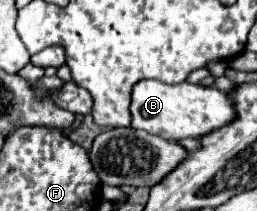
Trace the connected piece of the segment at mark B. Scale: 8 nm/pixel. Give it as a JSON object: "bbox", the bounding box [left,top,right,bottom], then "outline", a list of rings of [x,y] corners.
{"bbox":[132,80,236,140],"outline":[[[142,80],[132,88],[132,128],[146,130],[150,134],[162,136],[166,140],[180,138],[200,138],[236,118],[236,110],[228,94],[218,88],[206,88],[200,84],[164,84],[158,80]]]}

